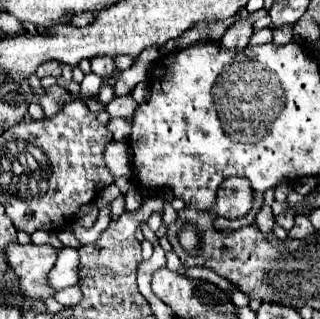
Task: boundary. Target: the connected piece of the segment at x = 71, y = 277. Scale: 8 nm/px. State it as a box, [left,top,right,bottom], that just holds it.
[48,246,78,290]

